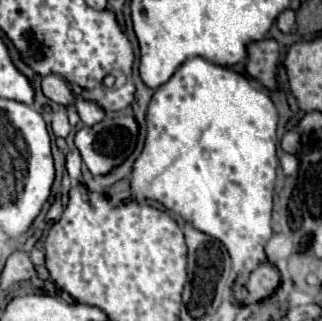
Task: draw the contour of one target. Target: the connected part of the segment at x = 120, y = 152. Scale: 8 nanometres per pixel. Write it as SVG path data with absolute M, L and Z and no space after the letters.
M107 117L91 127L75 133L75 147L83 163L93 175L105 175L131 155L131 139L135 149L137 123L133 117Z

